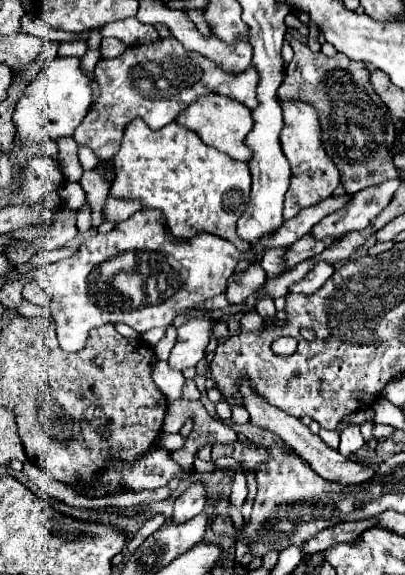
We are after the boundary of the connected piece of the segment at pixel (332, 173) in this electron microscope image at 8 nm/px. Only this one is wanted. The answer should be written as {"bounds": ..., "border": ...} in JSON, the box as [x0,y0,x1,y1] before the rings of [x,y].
{"bounds":[278,99,340,221],"border":[[[278,99],[278,101],[284,119],[284,127],[280,131],[280,145],[282,145],[282,153],[290,161],[290,171],[292,171],[290,187],[284,203],[284,219],[288,221],[294,215],[298,215],[298,211],[332,197],[334,189],[340,185],[340,175],[336,171],[336,165],[332,165],[332,157],[326,153],[316,109],[312,109],[312,105],[302,101],[290,101],[290,99],[286,101]]]}

